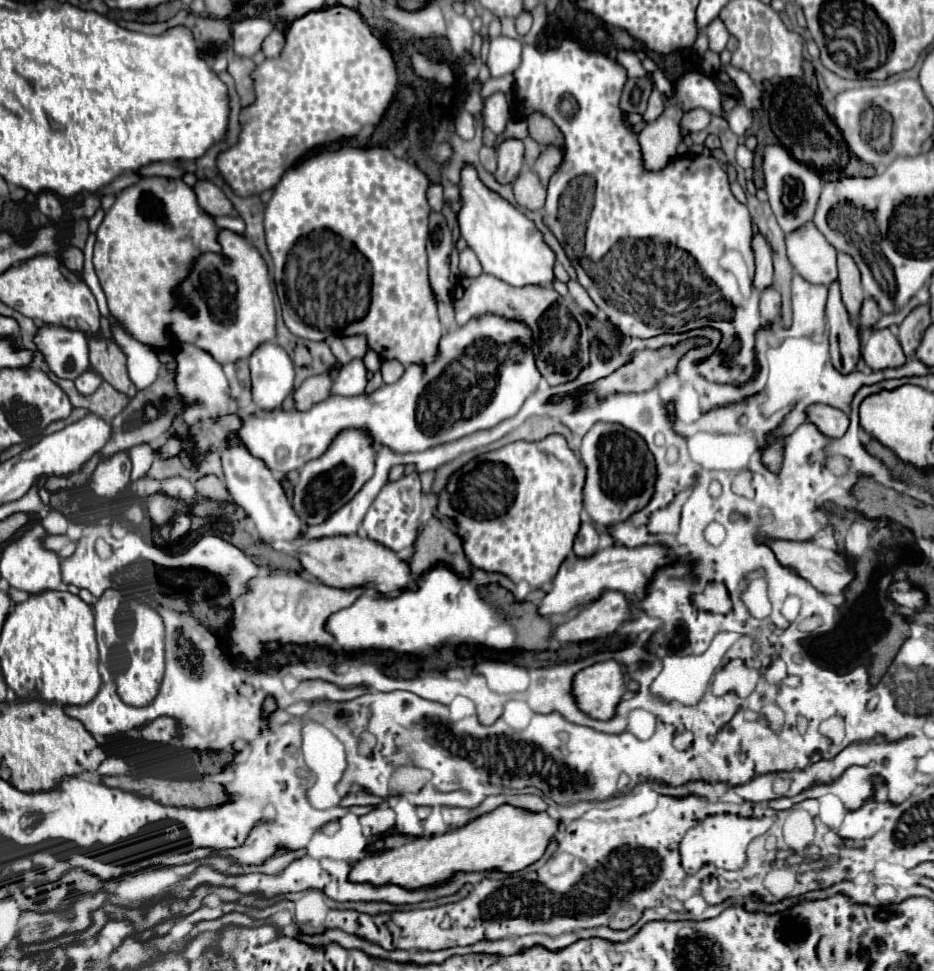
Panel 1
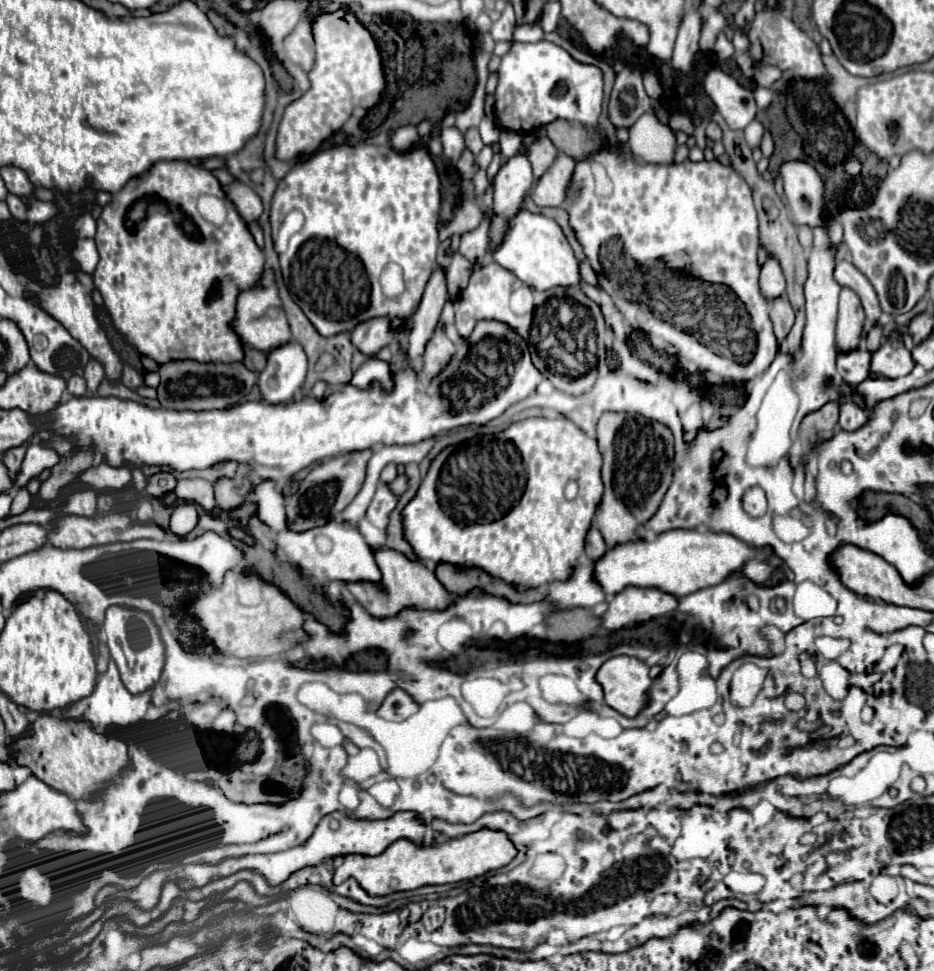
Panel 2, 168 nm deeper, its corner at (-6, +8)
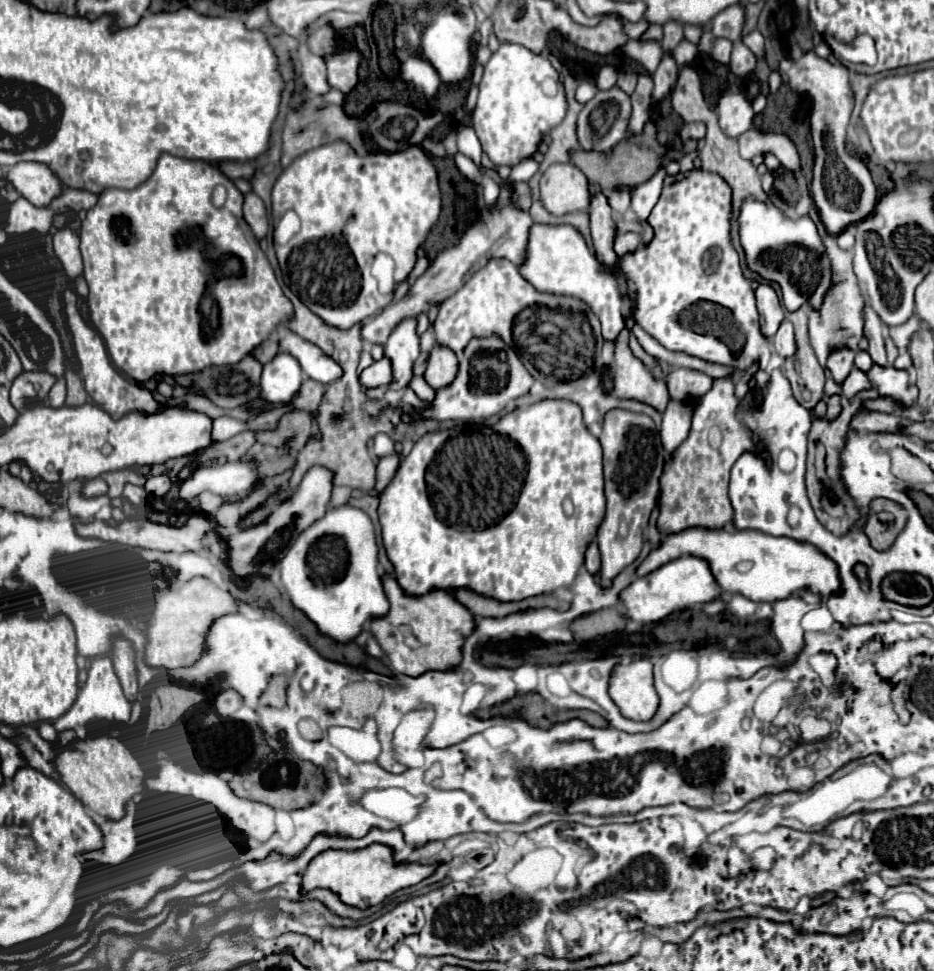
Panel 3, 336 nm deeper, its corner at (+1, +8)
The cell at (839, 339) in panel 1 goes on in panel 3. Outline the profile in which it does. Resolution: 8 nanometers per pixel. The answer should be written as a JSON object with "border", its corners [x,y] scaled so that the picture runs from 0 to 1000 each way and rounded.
{"border":[[[914,378],[914,380],[910,382],[910,386],[908,386],[908,388],[904,390],[904,394],[901,394],[901,405],[904,405],[906,411],[910,411],[910,409],[914,409],[919,403],[929,401],[929,399],[931,399],[931,392],[929,392],[927,384],[921,382],[919,378]]]}

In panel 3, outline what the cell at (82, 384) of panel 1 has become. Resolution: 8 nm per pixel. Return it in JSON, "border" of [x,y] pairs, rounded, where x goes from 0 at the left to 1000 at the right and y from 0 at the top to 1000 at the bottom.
{"border":[[[62,390],[58,394],[58,399],[54,401],[51,415],[54,415],[54,419],[66,419],[69,413],[71,413],[71,392],[69,390]]]}

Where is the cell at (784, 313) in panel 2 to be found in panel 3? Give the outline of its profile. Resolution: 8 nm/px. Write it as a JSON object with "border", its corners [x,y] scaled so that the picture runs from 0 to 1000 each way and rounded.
{"border":[[[839,329],[827,347],[827,355],[835,368],[846,368],[850,366],[850,339],[844,329]]]}

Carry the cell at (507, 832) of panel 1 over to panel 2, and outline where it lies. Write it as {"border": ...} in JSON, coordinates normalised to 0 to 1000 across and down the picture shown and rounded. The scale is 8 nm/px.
{"border":[[[515,854],[511,858],[502,858],[489,864],[479,864],[472,870],[461,872],[444,870],[438,864],[429,864],[401,883],[367,881],[365,889],[357,897],[357,909],[363,911],[372,903],[378,903],[395,922],[416,922],[423,918],[438,918],[453,911],[472,911],[506,905],[534,893],[541,893],[551,881],[554,876],[545,862],[536,856],[526,854]]]}

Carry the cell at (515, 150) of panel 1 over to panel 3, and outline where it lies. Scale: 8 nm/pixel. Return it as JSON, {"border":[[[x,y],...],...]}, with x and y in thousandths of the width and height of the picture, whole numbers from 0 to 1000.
{"border":[[[546,186],[535,188],[535,201],[529,209],[527,215],[516,217],[512,230],[507,230],[493,246],[490,252],[475,256],[465,271],[460,273],[460,277],[445,287],[445,291],[439,296],[439,300],[435,302],[433,308],[418,312],[409,322],[400,324],[396,331],[392,331],[385,339],[385,345],[392,353],[400,355],[413,355],[420,339],[435,326],[443,326],[450,324],[452,320],[456,320],[460,316],[460,310],[469,310],[473,312],[478,306],[482,306],[482,302],[488,302],[512,277],[516,277],[525,267],[529,265],[542,265],[544,269],[548,269],[550,273],[557,273],[561,269],[563,263],[563,248],[565,248],[565,236],[570,232],[570,226],[565,221],[565,217],[552,213],[548,209],[548,201],[550,201],[550,193]]]}

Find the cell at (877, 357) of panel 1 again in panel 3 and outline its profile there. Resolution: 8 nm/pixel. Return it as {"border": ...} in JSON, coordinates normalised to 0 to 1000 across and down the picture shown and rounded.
{"border":[[[934,376],[929,382],[929,390],[936,394],[942,407],[946,409],[961,409],[970,403],[972,396],[972,382],[957,380],[955,376]]]}

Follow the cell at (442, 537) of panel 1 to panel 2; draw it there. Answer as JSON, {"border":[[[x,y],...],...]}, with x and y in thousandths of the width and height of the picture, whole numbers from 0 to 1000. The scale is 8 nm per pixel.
{"border":[[[472,580],[472,582],[468,582],[466,592],[474,600],[474,605],[481,611],[487,611],[489,615],[496,615],[498,611],[502,611],[506,607],[515,607],[517,611],[539,615],[545,621],[571,621],[571,619],[584,617],[584,611],[579,605],[577,607],[564,607],[564,609],[556,611],[547,602],[543,602],[541,598],[526,594],[515,586],[491,586],[491,584]]]}

